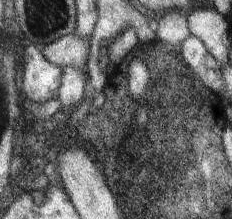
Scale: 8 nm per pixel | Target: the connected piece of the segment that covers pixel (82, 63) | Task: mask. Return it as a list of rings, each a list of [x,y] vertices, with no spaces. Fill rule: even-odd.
[[[75,34],[65,36],[42,47],[42,53],[55,65],[87,68],[87,61],[91,55],[91,43],[89,41],[90,39],[84,40]]]

